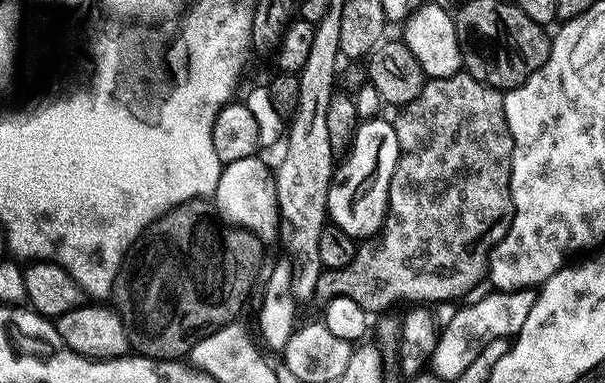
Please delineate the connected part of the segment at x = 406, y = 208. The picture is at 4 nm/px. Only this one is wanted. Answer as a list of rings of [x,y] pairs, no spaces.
[[[460,71],[452,77],[437,77],[426,82],[423,90],[408,105],[398,110],[399,118],[394,118],[393,124],[399,140],[399,162],[393,171],[393,179],[389,183],[387,196],[387,218],[374,237],[368,237],[356,248],[353,263],[344,269],[323,269],[316,276],[313,292],[320,297],[320,302],[332,301],[334,297],[348,297],[353,299],[368,315],[379,315],[395,307],[398,301],[417,301],[413,303],[427,303],[423,301],[451,301],[454,297],[463,297],[479,280],[484,280],[487,269],[487,259],[491,250],[505,235],[511,226],[515,214],[513,199],[511,198],[511,156],[513,155],[513,135],[509,131],[509,123],[505,119],[503,93]]]

